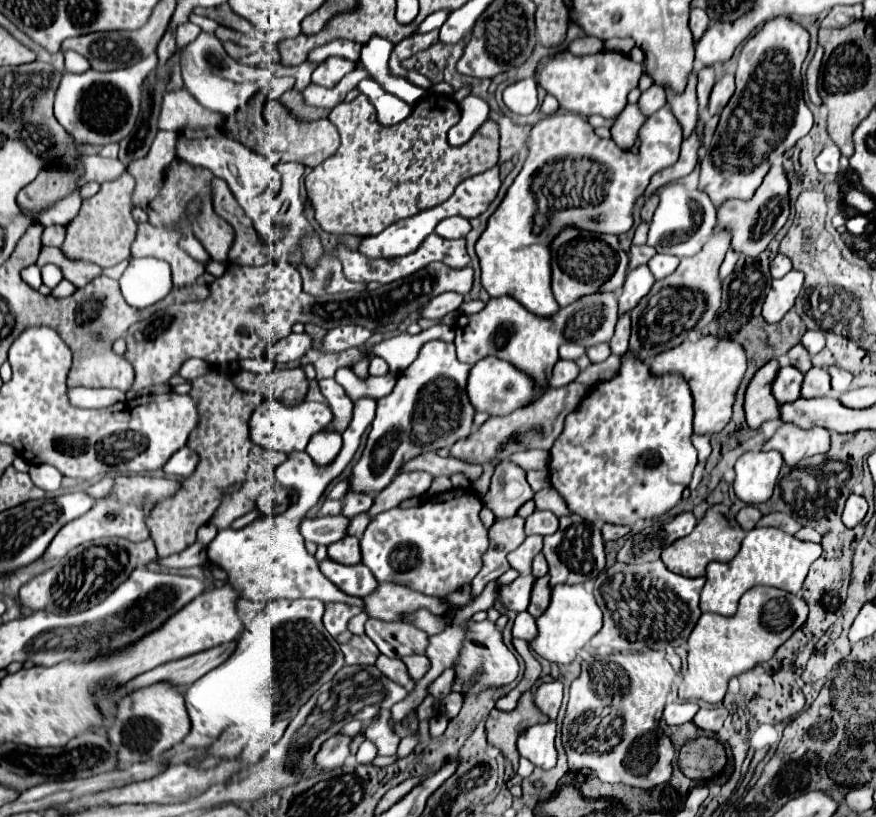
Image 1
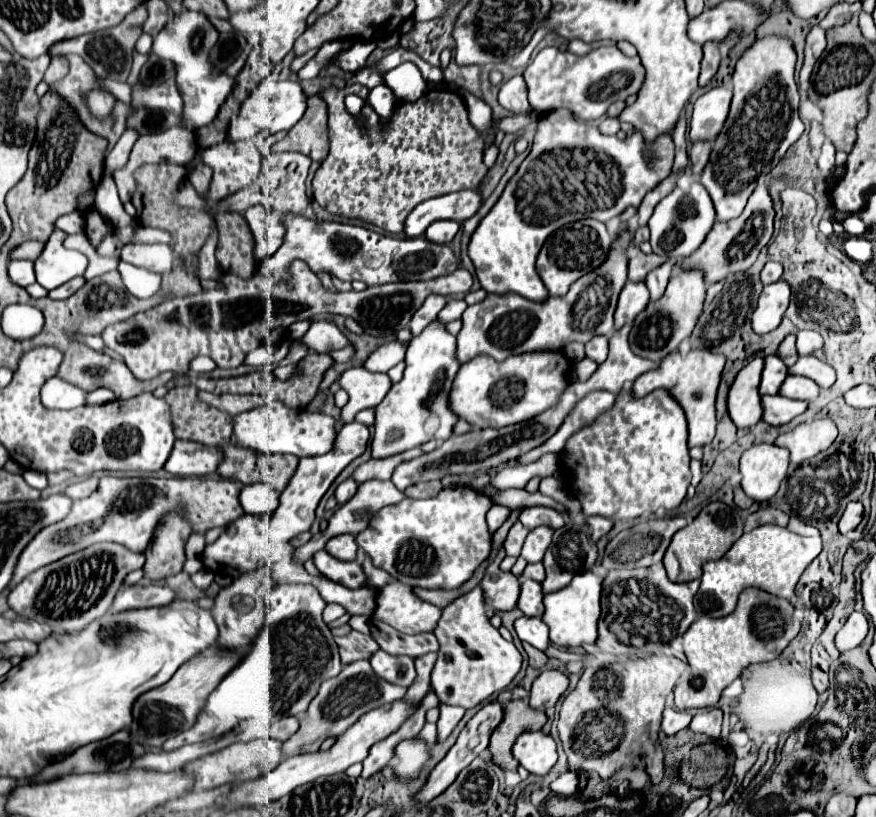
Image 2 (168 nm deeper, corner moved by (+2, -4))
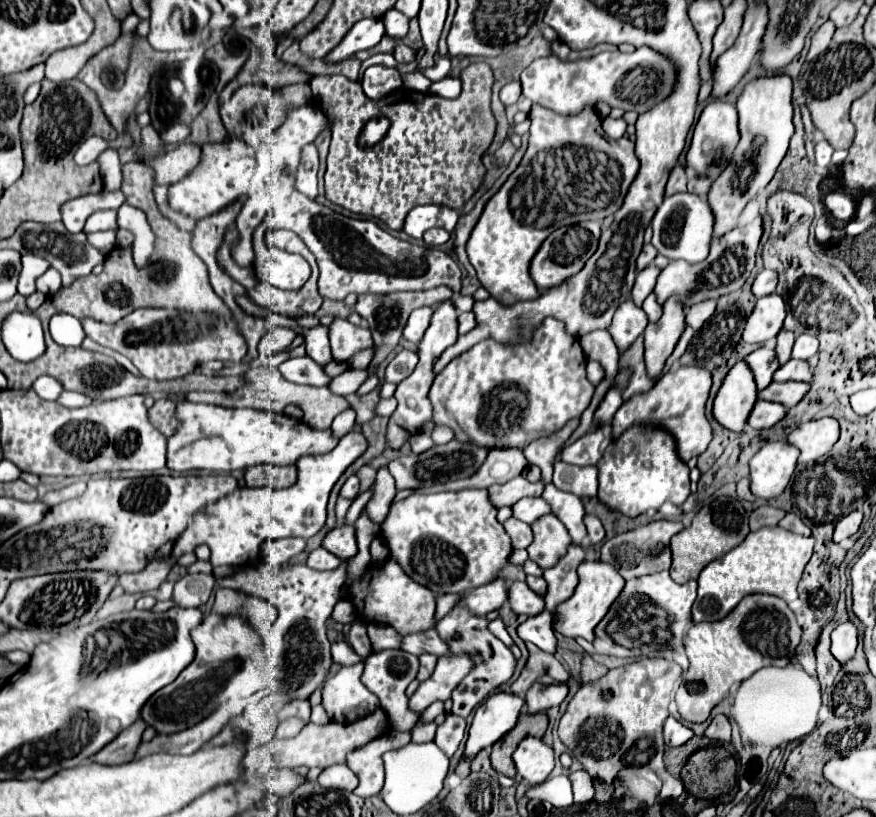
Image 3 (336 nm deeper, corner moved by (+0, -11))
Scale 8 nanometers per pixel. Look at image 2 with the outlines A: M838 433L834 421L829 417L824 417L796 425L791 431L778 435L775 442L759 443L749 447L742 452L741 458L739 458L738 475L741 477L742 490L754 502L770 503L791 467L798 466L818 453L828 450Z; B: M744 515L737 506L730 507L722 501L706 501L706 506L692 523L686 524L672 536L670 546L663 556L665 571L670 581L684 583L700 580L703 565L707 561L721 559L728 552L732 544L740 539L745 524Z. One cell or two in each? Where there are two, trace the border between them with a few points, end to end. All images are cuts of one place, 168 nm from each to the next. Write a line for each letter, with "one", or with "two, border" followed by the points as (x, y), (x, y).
A: two, border (774, 444), (784, 446), (788, 450), (788, 463), (790, 467)
B: one

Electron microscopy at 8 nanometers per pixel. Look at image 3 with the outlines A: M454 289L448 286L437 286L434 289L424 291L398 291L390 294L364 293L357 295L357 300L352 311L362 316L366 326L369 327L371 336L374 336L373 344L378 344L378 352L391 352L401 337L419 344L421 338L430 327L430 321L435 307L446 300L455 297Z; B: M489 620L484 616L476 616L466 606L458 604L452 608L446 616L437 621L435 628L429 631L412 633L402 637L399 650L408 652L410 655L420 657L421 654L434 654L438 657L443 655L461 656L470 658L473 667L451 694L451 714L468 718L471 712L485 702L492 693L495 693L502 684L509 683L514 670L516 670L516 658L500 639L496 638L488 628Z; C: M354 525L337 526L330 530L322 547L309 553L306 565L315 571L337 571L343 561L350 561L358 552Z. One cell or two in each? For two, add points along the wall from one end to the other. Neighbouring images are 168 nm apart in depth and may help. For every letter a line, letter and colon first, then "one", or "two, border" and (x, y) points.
A: two, border (434, 307), (423, 305), (414, 309), (407, 317), (402, 331), (403, 335)
B: two, border (435, 628), (434, 630), (438, 637), (447, 647), (447, 654)
C: two, border (322, 547), (333, 553), (343, 560)

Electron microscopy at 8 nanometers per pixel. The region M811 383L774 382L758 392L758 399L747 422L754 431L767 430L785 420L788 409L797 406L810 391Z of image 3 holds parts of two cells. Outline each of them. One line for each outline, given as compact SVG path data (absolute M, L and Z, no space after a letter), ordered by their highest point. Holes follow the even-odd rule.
M774 382L758 392L758 399L783 404L786 409L797 406L810 391L811 383L806 382Z
M757 399L753 412L747 422L747 427L754 431L767 430L785 420L788 409L783 404Z

